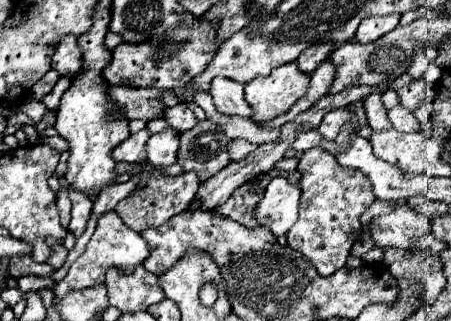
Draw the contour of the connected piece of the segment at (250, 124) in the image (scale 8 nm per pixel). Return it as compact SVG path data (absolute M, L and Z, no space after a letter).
M198 91L196 93L196 105L200 105L206 111L206 117L212 119L214 123L218 123L230 139L246 139L250 143L262 145L262 143L268 143L268 141L276 141L278 135L280 135L280 129L266 131L266 129L258 127L252 119L244 119L244 117L224 117L224 115L220 115L216 111L216 107L212 105L210 93Z

